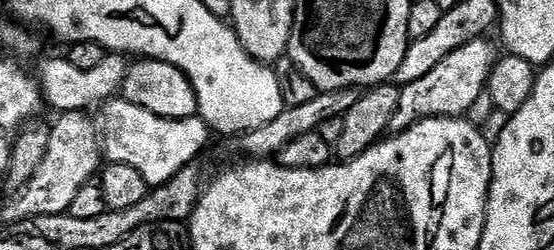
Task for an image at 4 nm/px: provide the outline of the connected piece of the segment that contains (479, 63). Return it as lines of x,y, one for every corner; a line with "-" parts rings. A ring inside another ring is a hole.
487,38
474,40
461,46
461,50
453,50
453,54
444,58
432,72
425,74
425,78
402,85
399,88
401,102
397,102
390,131
398,134
423,120
435,120
439,116
466,117
477,98
485,95
487,80
497,59
497,51
489,41

